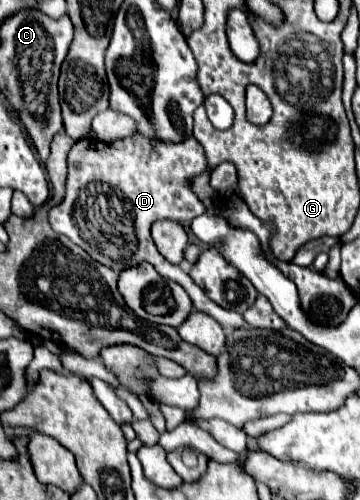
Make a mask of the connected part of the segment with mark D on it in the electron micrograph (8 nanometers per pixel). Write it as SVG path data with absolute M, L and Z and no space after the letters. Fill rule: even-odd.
M132 136L112 144L84 138L78 140L68 154L64 202L54 206L48 216L52 230L68 236L96 262L112 268L114 272L122 272L124 268L140 262L150 262L160 276L178 282L188 292L196 310L212 316L224 328L246 328L240 314L216 306L216 302L212 302L200 286L180 270L180 266L170 264L160 256L150 236L150 226L156 220L170 218L186 222L206 210L198 196L188 188L188 180L204 172L206 166L204 150L196 138L188 138L180 144L160 144L160 148L150 148L150 140L144 136Z

